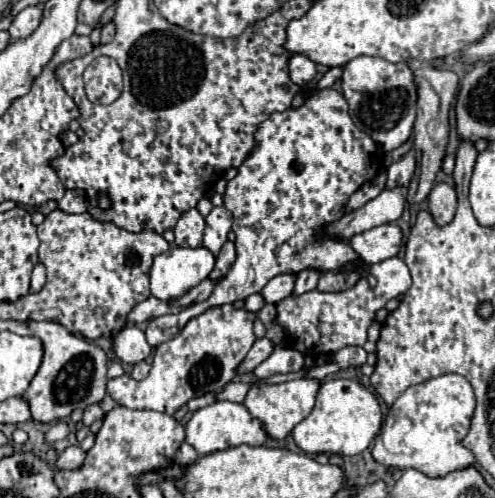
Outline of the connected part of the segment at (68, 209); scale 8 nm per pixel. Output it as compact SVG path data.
M69 189L65 191L63 199L57 203L57 209L63 213L85 213L87 211L87 197L79 189Z

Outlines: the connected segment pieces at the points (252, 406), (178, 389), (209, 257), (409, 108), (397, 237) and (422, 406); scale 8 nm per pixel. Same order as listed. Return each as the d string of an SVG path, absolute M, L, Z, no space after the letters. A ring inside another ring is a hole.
M293 379L285 383L269 383L269 385L253 385L243 401L243 405L249 409L249 413L263 421L265 431L273 439L285 439L297 423L301 423L315 405L317 393L321 389L319 379Z
M233 305L205 311L201 317L189 321L175 339L155 349L151 371L143 381L133 381L129 375L111 379L107 383L109 395L129 409L153 409L173 415L189 399L205 393L221 393L223 387L237 377L237 367L255 343L253 319L255 313L235 309Z
M171 245L169 251L157 255L153 259L153 269L149 271L151 281L151 295L161 301L171 301L187 293L191 287L199 285L215 267L215 255L207 247L179 247Z
M355 57L343 67L341 89L357 129L367 133L383 151L393 151L407 143L417 113L417 83L407 63L389 63L381 57Z
M387 223L351 237L349 243L365 263L373 265L399 255L403 247L403 231L395 223Z
M441 375L403 391L389 407L381 433L373 443L373 459L393 469L417 469L427 477L445 477L453 471L475 467L475 455L461 445L469 433L475 411L475 395L461 375Z

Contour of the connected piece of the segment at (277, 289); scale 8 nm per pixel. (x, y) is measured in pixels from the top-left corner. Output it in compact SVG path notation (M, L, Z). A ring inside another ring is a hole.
M281 275L281 277L273 277L273 281L269 281L269 285L265 285L265 289L261 291L265 303L279 303L283 301L285 297L291 295L293 291L293 281L295 277L293 275Z

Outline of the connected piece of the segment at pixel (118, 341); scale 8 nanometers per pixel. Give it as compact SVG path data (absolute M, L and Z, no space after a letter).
M127 323L113 337L113 351L117 359L121 359L123 363L135 365L135 363L141 363L151 353L151 345L147 343L145 333L135 323Z

